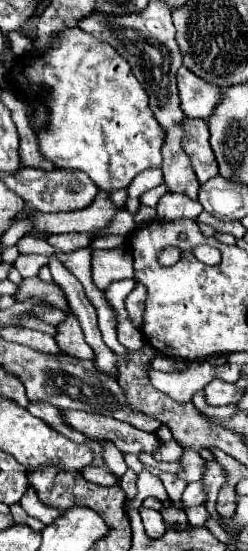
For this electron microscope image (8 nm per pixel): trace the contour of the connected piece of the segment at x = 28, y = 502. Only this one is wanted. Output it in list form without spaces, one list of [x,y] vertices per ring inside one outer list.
[[[26,492],[26,494],[22,496],[20,504],[24,506],[24,510],[26,510],[30,516],[34,516],[34,518],[42,520],[44,524],[54,522],[54,518],[58,518],[58,516],[60,516],[60,512],[58,512],[56,508],[48,506],[48,504],[44,504],[44,502],[38,498],[38,494],[36,494],[36,492]]]

